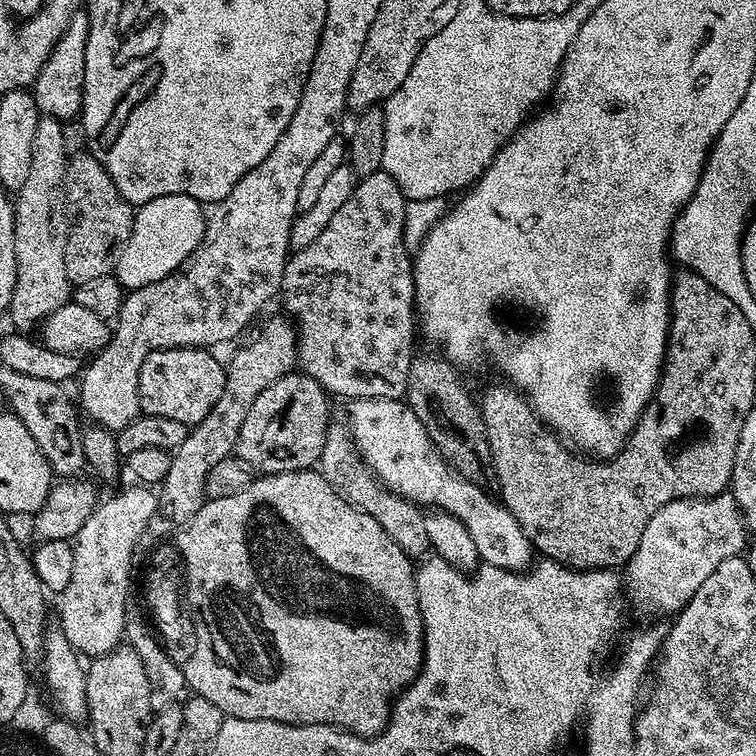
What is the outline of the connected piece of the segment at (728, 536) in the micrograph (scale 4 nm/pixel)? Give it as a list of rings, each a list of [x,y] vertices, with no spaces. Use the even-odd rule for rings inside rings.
[[[725,490],[719,496],[706,496],[690,500],[675,500],[654,518],[650,518],[646,530],[642,533],[642,542],[638,542],[638,550],[628,559],[628,563],[622,572],[622,592],[632,603],[632,608],[640,616],[668,616],[675,617],[698,594],[698,586],[718,570],[721,562],[726,558],[734,558],[745,551],[749,543],[750,533],[744,527],[744,516],[736,505],[736,499],[731,491]]]

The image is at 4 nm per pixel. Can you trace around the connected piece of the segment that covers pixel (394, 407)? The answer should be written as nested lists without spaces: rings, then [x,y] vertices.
[[[370,398],[353,400],[347,407],[346,423],[356,449],[390,491],[425,509],[454,514],[454,518],[470,530],[470,538],[474,538],[483,563],[509,572],[527,571],[532,567],[534,549],[522,526],[518,526],[518,518],[514,518],[495,495],[487,496],[481,485],[472,484],[448,467],[410,405],[403,399]]]

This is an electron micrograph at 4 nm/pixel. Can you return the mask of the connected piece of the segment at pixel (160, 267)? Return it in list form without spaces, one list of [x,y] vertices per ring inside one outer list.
[[[166,194],[139,205],[132,217],[132,229],[116,257],[114,275],[126,290],[162,282],[198,246],[207,224],[203,205],[188,195]]]

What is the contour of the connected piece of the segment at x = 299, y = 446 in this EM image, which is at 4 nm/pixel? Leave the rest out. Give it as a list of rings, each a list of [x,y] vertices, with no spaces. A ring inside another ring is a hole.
[[[299,370],[287,372],[274,386],[266,386],[238,430],[235,455],[260,474],[302,472],[319,461],[330,423],[329,393],[314,378]]]

